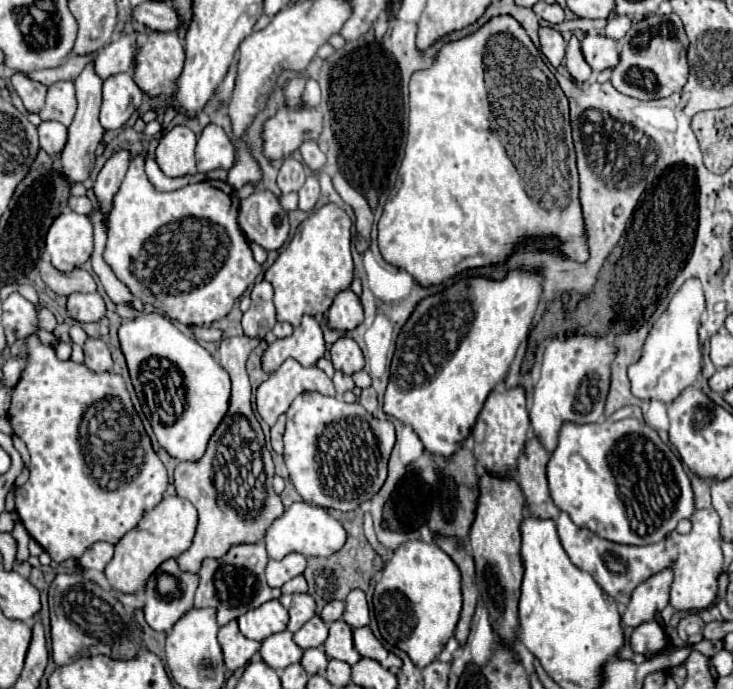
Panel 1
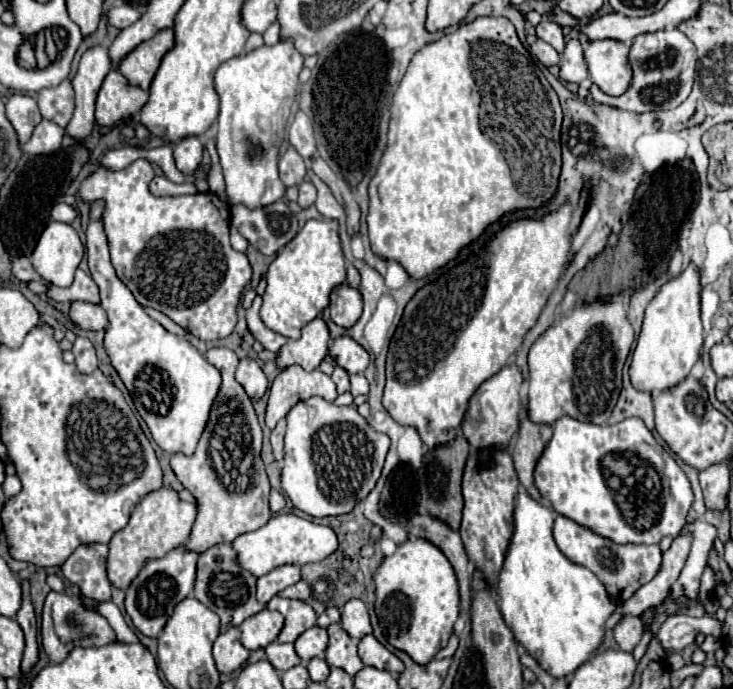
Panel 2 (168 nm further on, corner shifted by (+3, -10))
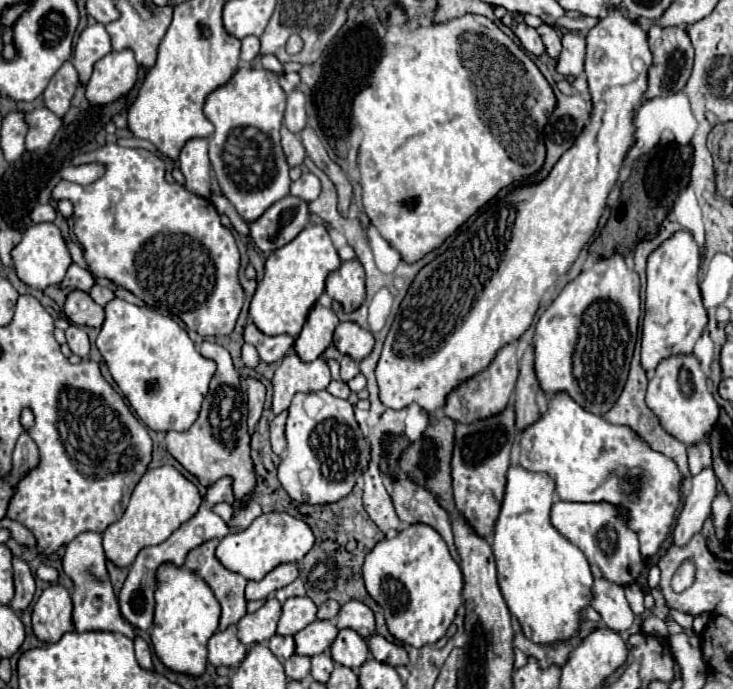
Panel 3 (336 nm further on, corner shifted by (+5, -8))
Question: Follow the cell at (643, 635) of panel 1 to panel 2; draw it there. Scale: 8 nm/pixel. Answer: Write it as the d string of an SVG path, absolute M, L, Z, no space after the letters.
M622 618L622 622L614 628L614 638L624 652L632 652L638 642L642 640L644 634L644 624L640 618Z

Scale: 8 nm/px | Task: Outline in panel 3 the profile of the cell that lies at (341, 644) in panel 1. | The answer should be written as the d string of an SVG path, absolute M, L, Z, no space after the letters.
M340 630L330 648L330 654L332 654L334 662L356 670L368 660L370 650L362 636L358 636L356 632L350 632L350 630Z

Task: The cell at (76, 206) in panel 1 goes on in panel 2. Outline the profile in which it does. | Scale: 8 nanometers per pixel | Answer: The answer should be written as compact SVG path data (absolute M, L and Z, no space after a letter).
M58 202L52 208L52 218L58 222L72 222L76 216L78 216L78 212L72 206L68 206L66 202Z

